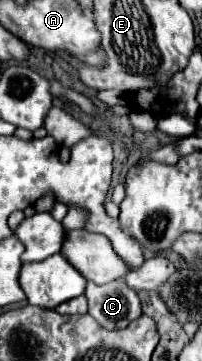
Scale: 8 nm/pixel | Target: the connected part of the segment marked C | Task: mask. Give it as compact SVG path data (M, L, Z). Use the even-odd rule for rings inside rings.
M113 281L107 285L87 283L85 297L89 301L89 315L109 331L125 329L131 321L141 317L141 303L135 291Z

